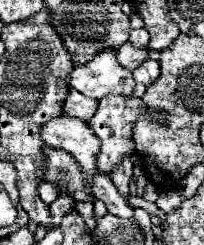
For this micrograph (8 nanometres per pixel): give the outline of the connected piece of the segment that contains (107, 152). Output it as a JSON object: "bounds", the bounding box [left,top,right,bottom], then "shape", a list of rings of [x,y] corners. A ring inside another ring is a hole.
{"bounds":[88,95,144,175],"shape":[[[106,95],[104,99],[100,99],[98,109],[92,117],[92,121],[88,123],[88,127],[100,137],[100,155],[98,155],[98,171],[104,175],[112,175],[116,163],[120,163],[128,153],[134,151],[134,139],[132,139],[132,129],[134,129],[134,121],[138,119],[140,113],[144,111],[142,99],[132,99],[132,97],[122,97],[122,95]]]}

